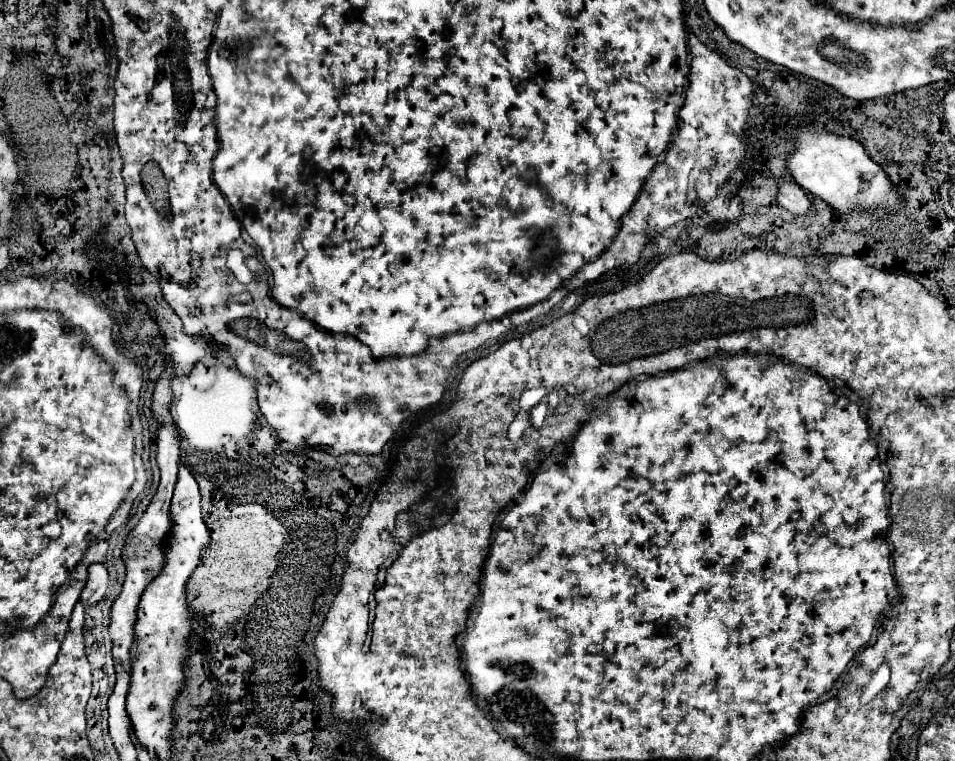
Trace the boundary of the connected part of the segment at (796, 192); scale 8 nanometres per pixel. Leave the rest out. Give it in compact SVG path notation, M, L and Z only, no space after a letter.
M782 179L778 185L778 205L788 209L794 215L810 215L812 203L806 197L804 189L800 189L792 179Z

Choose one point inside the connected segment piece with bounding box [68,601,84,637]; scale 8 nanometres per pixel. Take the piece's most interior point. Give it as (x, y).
(77, 619)

